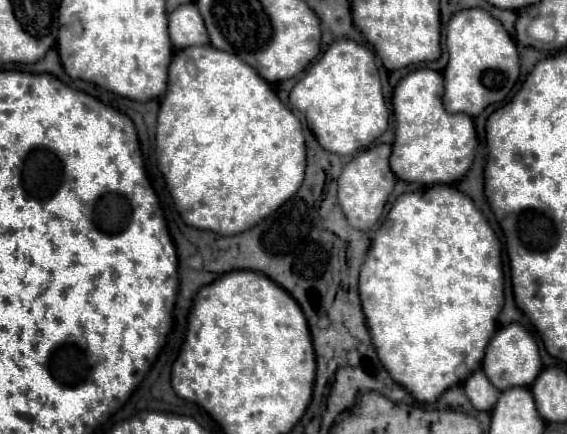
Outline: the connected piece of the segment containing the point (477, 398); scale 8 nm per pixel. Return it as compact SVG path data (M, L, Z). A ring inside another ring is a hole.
M480 369L468 377L468 381L464 383L464 391L466 391L470 403L478 411L492 411L494 403L498 401L498 395L500 395L500 391L486 379L486 375Z

